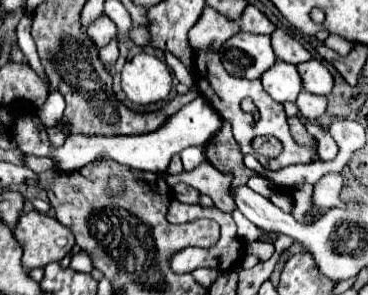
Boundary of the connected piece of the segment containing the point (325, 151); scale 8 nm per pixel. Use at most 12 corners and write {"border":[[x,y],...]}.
{"border":[[311,122],[307,132],[318,140],[317,154],[324,161],[333,160],[338,146],[330,133]]}

